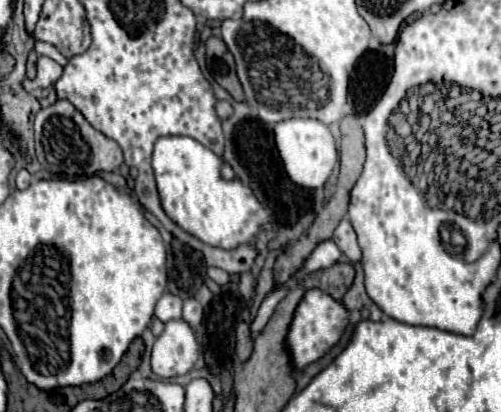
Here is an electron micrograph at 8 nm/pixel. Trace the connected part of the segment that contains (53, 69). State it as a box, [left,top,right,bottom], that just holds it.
[30,56,62,88]

